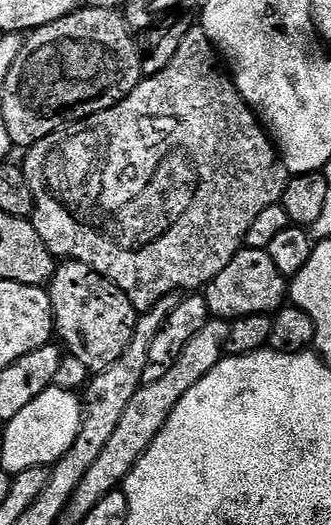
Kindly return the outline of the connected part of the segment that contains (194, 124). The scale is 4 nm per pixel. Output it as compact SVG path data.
M199 25L191 26L189 33L185 33L173 61L169 61L169 65L165 65L161 73L144 77L133 89L133 93L129 93L129 97L101 113L89 116L88 119L68 123L61 130L49 133L49 137L26 148L24 155L27 156L21 160L21 166L25 181L29 181L35 206L29 218L41 241L45 241L47 248L60 260L76 259L113 281L113 285L122 289L125 297L129 297L131 304L140 313L157 305L157 301L161 301L161 297L166 295L191 293L196 289L206 288L213 277L217 277L217 273L221 273L221 269L225 269L225 265L233 261L235 254L243 250L253 220L265 209L282 204L289 178L287 167L280 159L271 136L267 134L251 106L241 97L230 74L221 66L220 56L211 44L210 37Z

